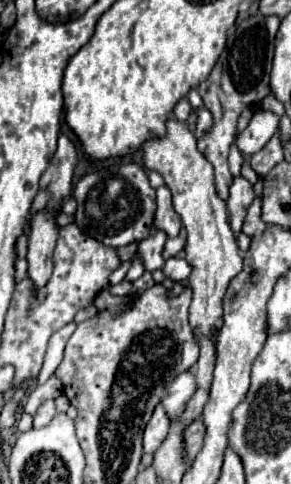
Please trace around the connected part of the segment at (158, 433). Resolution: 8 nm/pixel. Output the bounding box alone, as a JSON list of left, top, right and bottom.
[144,404,170,454]

